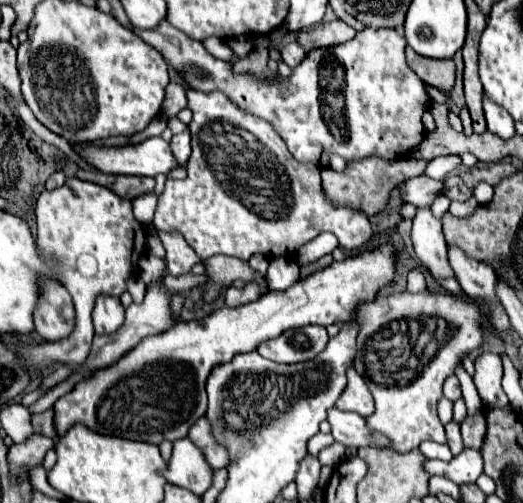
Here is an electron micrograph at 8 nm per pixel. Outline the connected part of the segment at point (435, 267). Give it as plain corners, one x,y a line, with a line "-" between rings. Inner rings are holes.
417,208
417,214
413,216
411,238
417,258
435,278
453,276
453,270
447,264
447,242
441,232
441,220
433,216
431,208

